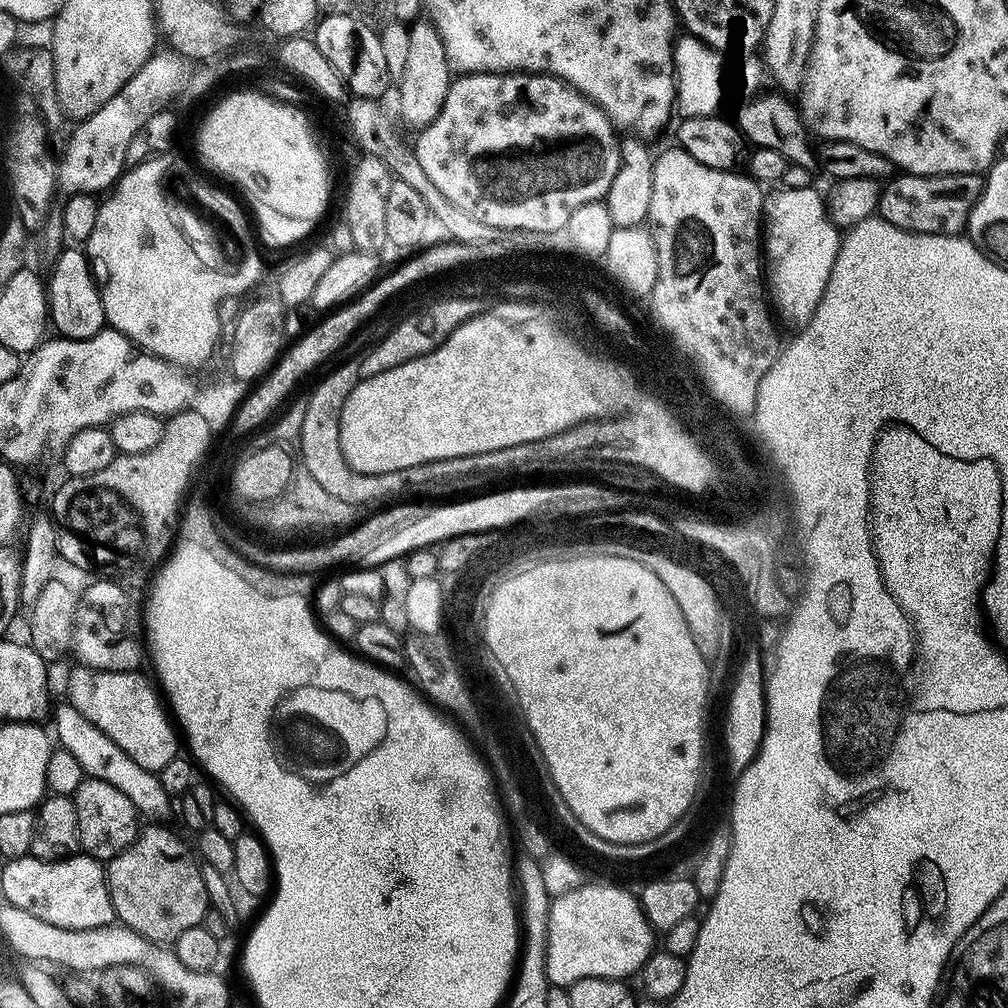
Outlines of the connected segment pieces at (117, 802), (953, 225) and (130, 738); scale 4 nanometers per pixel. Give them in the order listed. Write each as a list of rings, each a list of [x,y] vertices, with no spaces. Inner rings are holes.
[[[85,778],[72,796],[72,801],[78,810],[80,846],[87,855],[107,862],[136,841],[142,827],[141,814],[134,802],[130,802],[130,798],[122,794],[122,790],[110,786],[110,782]]]
[[[927,176],[901,178],[897,184],[889,184],[883,189],[878,212],[907,232],[927,232],[929,236],[945,236],[947,240],[968,240],[973,235],[976,217],[986,202],[986,192],[973,186],[967,180],[934,180]]]
[[[76,666],[68,676],[66,698],[84,718],[90,718],[90,722],[94,722],[94,726],[98,726],[98,730],[102,730],[106,738],[118,742],[118,746],[122,746],[122,750],[126,750],[126,754],[130,754],[130,758],[138,762],[138,766],[159,774],[166,762],[170,762],[178,754],[177,729],[162,703],[161,693],[156,693],[151,682],[140,675],[139,671],[98,672]]]

